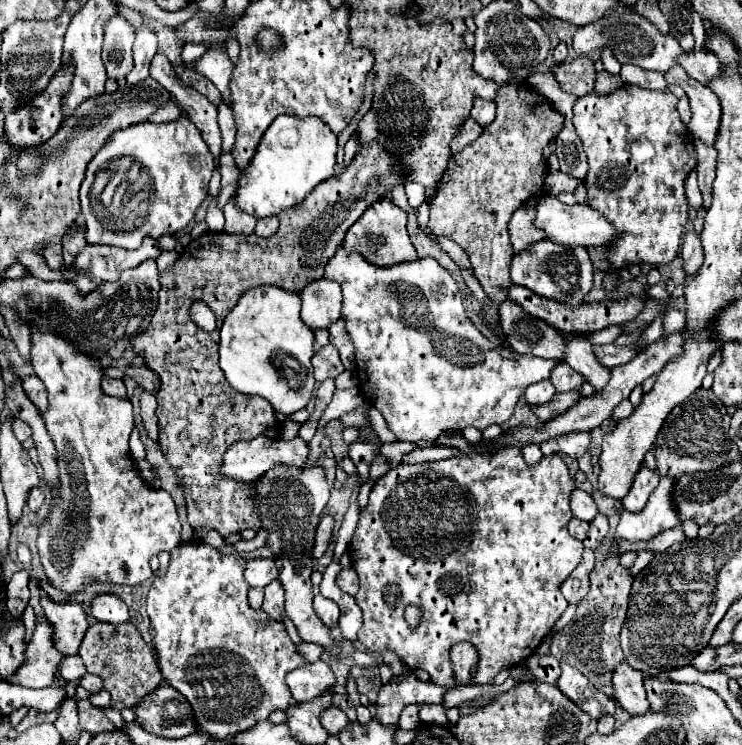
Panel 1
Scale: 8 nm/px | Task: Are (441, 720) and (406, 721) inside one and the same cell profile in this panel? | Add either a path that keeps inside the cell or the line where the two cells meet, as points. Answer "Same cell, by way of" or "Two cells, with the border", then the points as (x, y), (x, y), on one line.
Two cells, with the border (421, 705), (419, 717), (422, 721), (422, 724)

